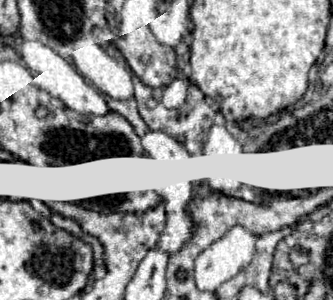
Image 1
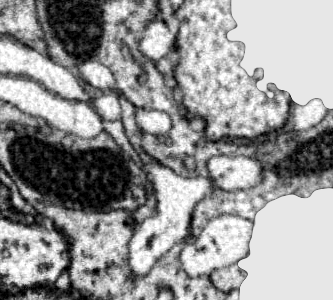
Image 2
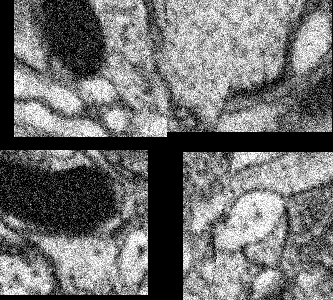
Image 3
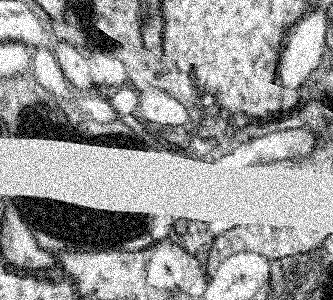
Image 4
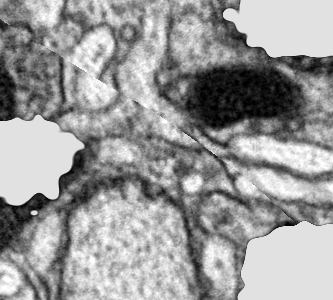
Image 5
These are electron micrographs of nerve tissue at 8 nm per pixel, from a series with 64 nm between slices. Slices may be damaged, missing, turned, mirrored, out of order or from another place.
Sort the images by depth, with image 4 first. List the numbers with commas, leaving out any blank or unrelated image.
4, 3, 2, 5, 1

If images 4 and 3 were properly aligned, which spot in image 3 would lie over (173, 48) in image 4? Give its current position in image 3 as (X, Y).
(172, 71)

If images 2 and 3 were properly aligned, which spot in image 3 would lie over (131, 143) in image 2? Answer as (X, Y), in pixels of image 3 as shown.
(108, 160)

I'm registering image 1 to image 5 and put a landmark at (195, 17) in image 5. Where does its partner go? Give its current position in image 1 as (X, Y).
(112, 270)

